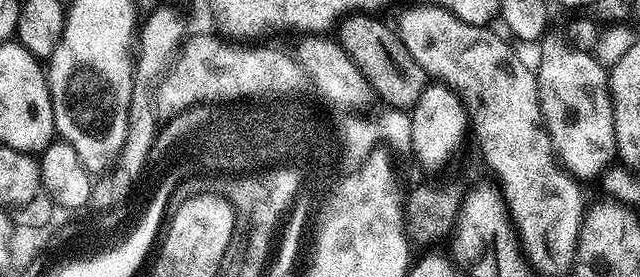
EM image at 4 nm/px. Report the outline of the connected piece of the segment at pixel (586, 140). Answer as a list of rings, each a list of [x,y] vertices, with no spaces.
[[[565,40],[550,45],[542,53],[538,61],[538,87],[539,115],[541,127],[549,138],[549,145],[553,149],[553,156],[566,173],[579,182],[586,183],[589,177],[601,178],[606,173],[612,161],[612,141],[609,136],[601,137],[598,134],[598,80],[603,80],[604,65],[594,58],[593,52],[576,49]]]

